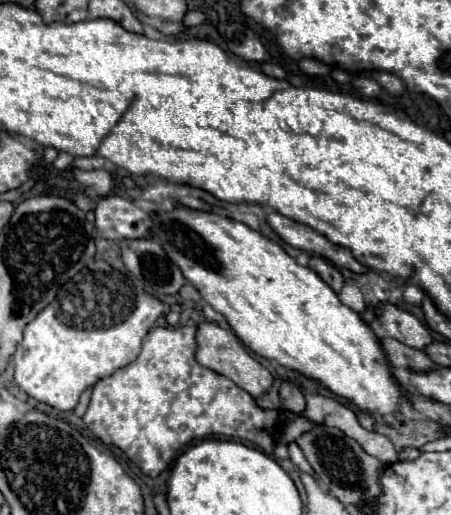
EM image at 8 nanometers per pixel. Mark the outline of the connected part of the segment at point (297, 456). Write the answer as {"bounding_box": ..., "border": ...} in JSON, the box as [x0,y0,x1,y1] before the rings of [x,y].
{"bounding_box":[287,442,315,476],"border":[[[289,442],[289,444],[287,444],[287,450],[289,450],[289,458],[291,458],[291,462],[293,462],[299,470],[303,470],[303,472],[307,472],[307,474],[313,474],[313,476],[315,476],[313,468],[307,464],[307,460],[305,460],[305,456],[303,456],[301,448],[297,446],[297,442]]]}

